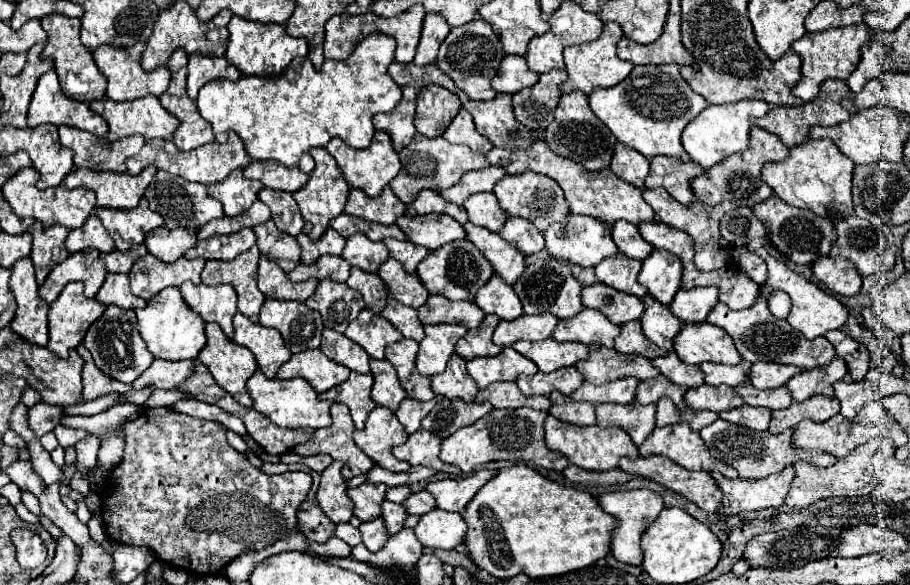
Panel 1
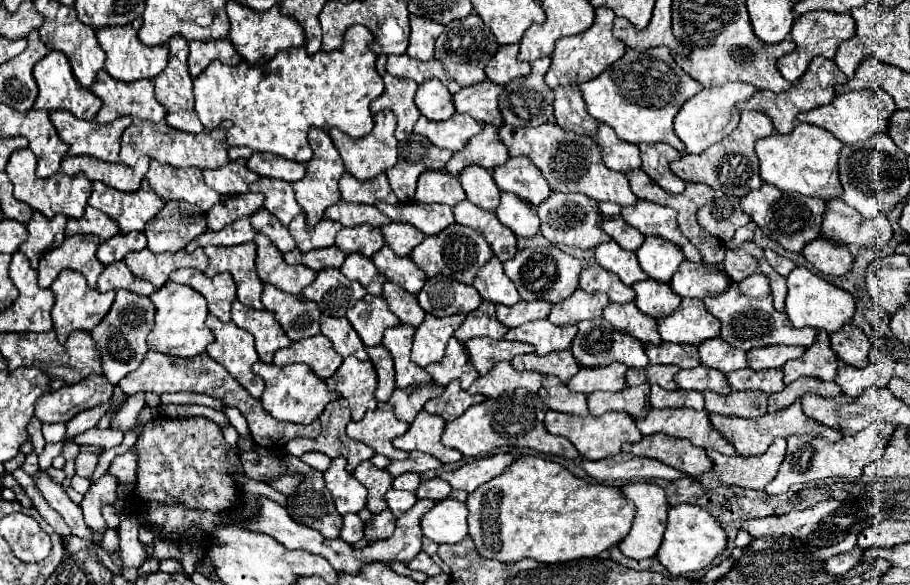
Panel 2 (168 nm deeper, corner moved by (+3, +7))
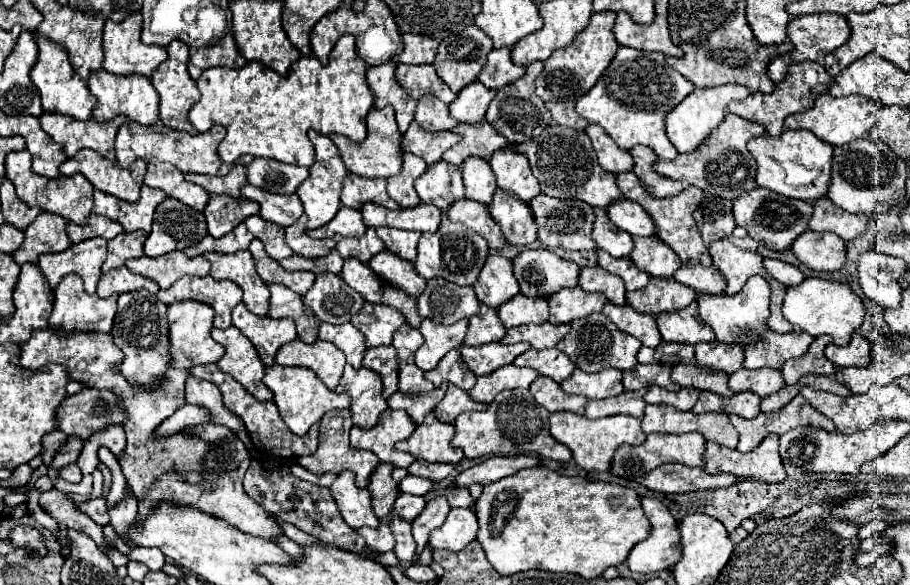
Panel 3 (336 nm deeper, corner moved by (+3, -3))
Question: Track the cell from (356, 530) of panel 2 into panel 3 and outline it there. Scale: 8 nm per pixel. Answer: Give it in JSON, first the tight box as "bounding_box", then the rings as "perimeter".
{"bounding_box":[356,522,394,552],"perimeter":[[[382,522],[378,528],[360,528],[356,530],[364,540],[366,540],[366,546],[370,550],[376,550],[376,552],[388,552],[392,550],[394,546],[394,538],[392,538],[392,532],[390,532],[390,526],[388,522]]]}

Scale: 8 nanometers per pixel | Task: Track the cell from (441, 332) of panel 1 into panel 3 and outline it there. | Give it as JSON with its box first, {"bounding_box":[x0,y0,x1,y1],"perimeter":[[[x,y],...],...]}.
{"bounding_box":[414,320,468,372],"perimeter":[[[422,320],[420,332],[424,336],[424,344],[416,350],[414,356],[416,366],[424,372],[436,368],[436,364],[448,350],[458,348],[462,344],[466,330],[468,330],[468,320],[460,320],[452,326],[434,324],[432,320]]]}

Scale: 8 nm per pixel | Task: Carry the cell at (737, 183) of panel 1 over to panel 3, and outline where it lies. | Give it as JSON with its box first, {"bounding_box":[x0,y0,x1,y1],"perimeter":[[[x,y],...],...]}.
{"bounding_box":[654,114,766,200],"perimeter":[[[728,114],[720,124],[720,130],[716,130],[716,134],[712,134],[712,138],[708,138],[708,142],[700,146],[700,150],[694,150],[692,154],[680,154],[676,160],[668,160],[668,162],[660,160],[654,164],[654,170],[658,174],[664,174],[670,180],[680,180],[680,182],[698,186],[700,190],[708,190],[708,194],[736,200],[744,192],[750,192],[756,188],[756,180],[754,180],[756,162],[748,152],[746,144],[748,140],[758,138],[764,132],[766,132],[764,126],[744,120],[740,116]]]}

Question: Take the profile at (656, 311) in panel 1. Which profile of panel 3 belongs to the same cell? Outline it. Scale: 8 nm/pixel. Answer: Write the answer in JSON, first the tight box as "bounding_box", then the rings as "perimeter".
{"bounding_box":[626,278,696,316],"perimeter":[[[650,278],[646,288],[628,292],[626,298],[636,312],[658,316],[664,312],[682,310],[696,298],[696,294],[692,294],[692,290],[688,290],[686,286],[680,286],[680,282],[676,282],[674,278]]]}

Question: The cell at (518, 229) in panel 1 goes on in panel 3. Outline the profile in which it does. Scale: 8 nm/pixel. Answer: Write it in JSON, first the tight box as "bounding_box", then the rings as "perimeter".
{"bounding_box":[490,190,536,246],"perimeter":[[[496,190],[494,200],[490,204],[490,214],[500,224],[510,244],[528,246],[536,240],[536,224],[530,206],[512,196],[510,192]]]}

